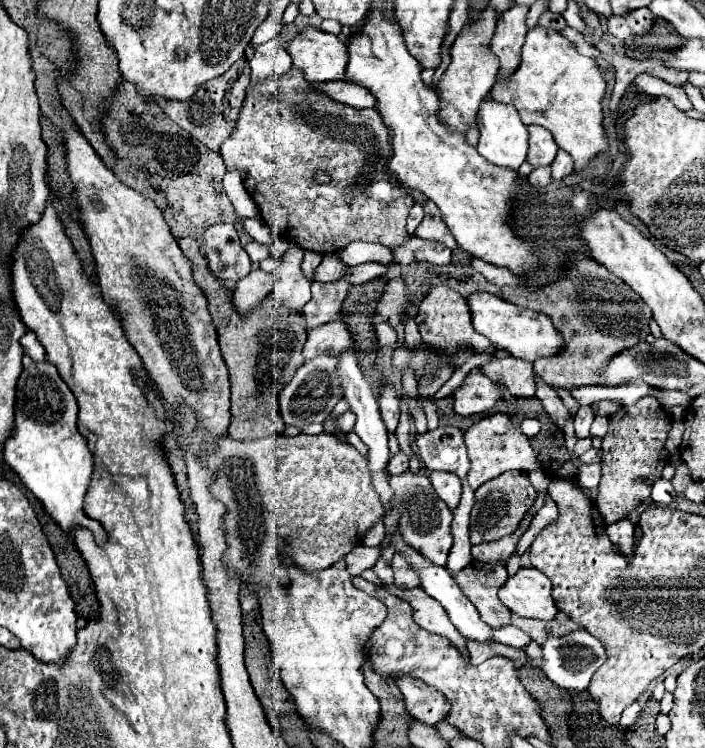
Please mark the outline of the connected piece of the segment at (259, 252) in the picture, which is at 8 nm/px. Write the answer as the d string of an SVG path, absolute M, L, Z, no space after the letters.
M250 241L244 245L244 251L250 255L252 261L262 261L266 257L270 257L270 247L268 245L262 245L262 243L256 243L256 241Z

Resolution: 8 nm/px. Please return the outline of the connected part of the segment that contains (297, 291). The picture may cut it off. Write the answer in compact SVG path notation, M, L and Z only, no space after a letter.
M292 249L282 257L278 269L278 285L272 291L272 295L278 295L282 303L290 309L300 309L310 299L308 277L300 269L302 255L304 253L300 249Z

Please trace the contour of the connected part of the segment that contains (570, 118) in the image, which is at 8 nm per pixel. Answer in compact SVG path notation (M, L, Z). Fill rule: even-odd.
M534 27L528 31L524 47L522 47L522 65L516 69L516 73L510 77L510 81L500 81L492 87L492 99L498 103L514 105L524 125L540 125L548 129L554 135L554 141L560 149L564 149L574 159L574 171L580 173L586 169L586 165L600 153L608 151L608 135L602 127L604 111L602 111L602 97L606 93L606 79L602 77L600 67L592 57L580 55L576 47L562 37L554 29L546 27Z

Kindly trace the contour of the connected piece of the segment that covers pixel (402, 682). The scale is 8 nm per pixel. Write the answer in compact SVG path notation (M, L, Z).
M400 675L396 683L404 695L406 709L414 719L420 719L420 723L426 723L432 727L446 721L450 703L438 689L434 689L432 685L426 685L420 679L412 679L408 675Z

